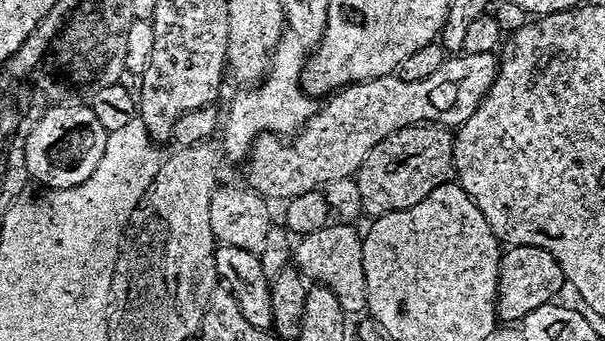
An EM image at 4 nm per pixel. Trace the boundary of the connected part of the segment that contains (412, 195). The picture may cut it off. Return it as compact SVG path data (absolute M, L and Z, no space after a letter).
M422 124L399 128L399 132L391 132L391 136L379 140L379 144L367 152L355 175L361 210L369 213L369 216L376 216L411 208L435 192L435 188L450 181L454 173L454 137L452 129L436 124Z

